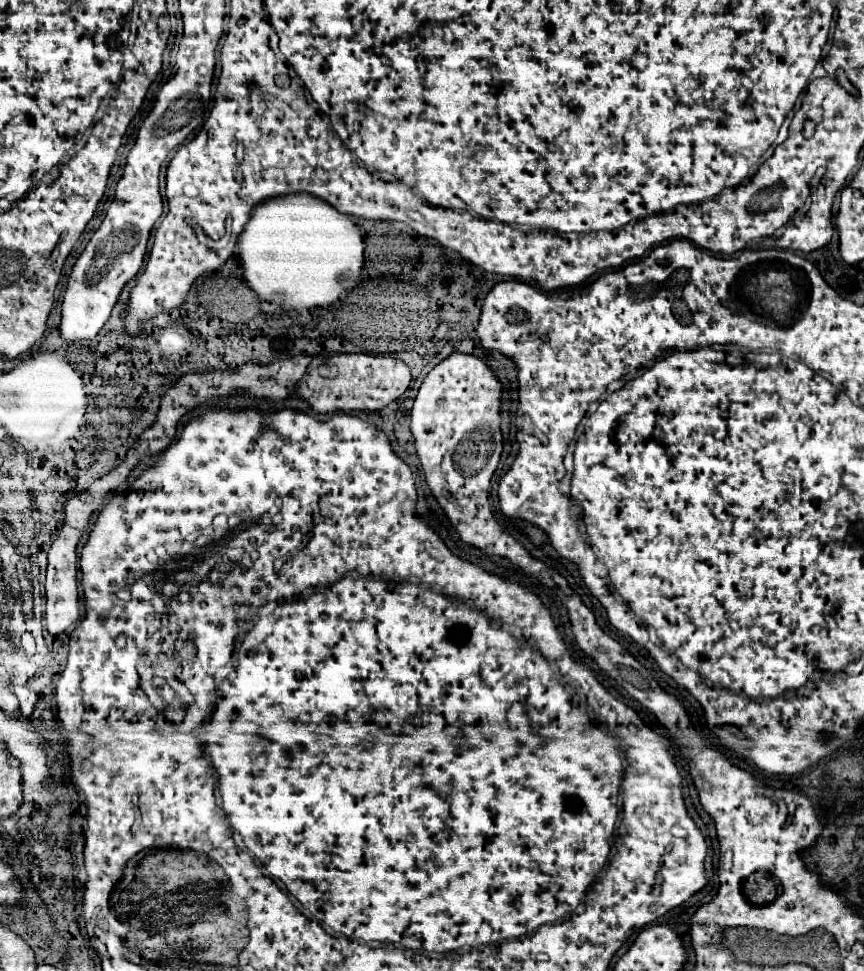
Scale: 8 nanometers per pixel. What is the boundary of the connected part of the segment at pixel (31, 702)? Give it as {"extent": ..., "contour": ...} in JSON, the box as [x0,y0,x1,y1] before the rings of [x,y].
{"extent":[13,686,37,718],"contour":[[[15,686],[13,688],[13,694],[19,698],[19,704],[21,704],[21,714],[25,718],[29,718],[35,710],[35,704],[37,704],[37,694],[33,694],[29,688],[25,686]]]}

